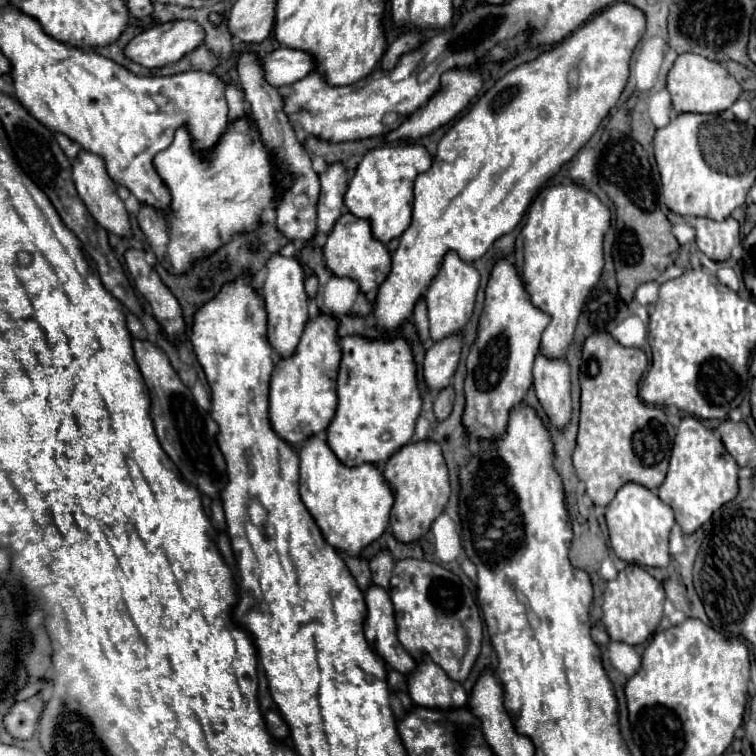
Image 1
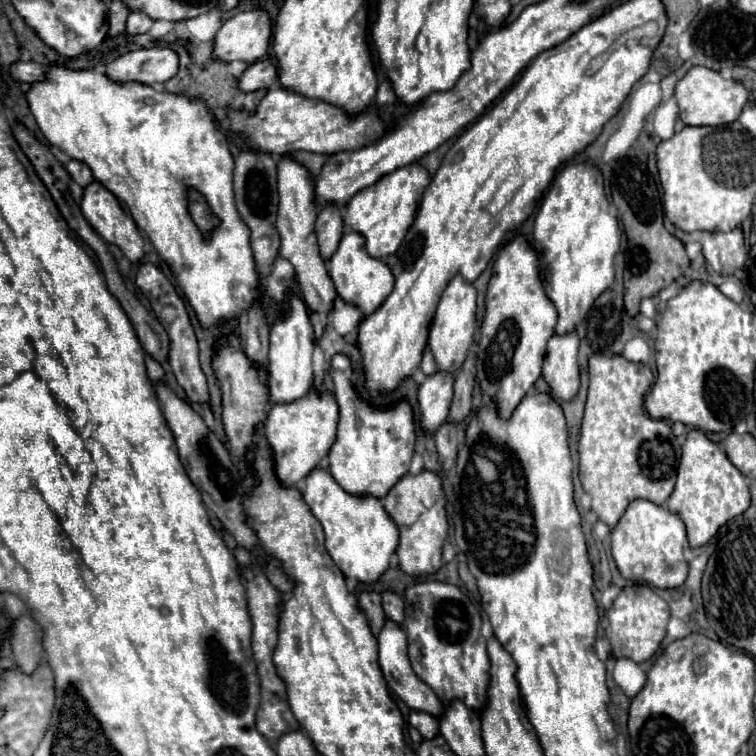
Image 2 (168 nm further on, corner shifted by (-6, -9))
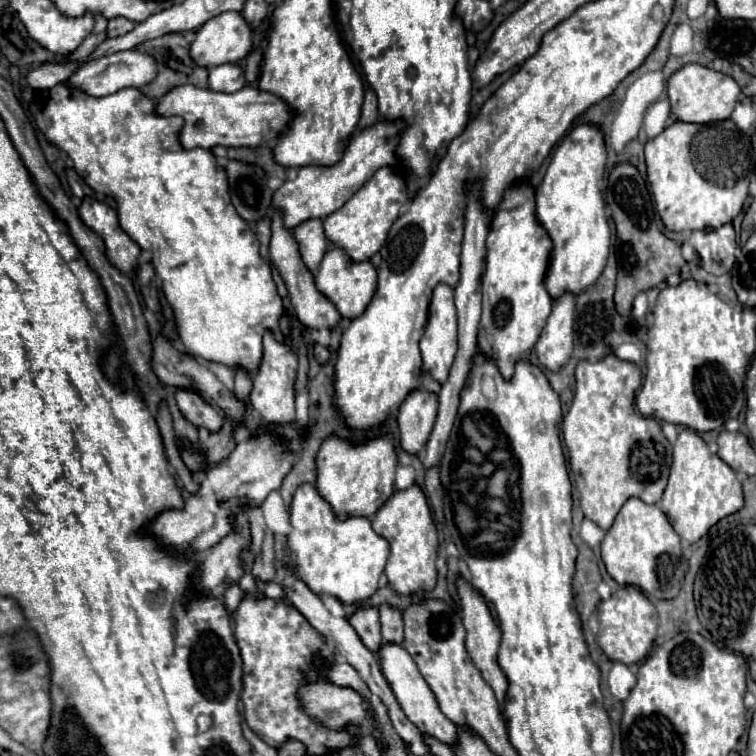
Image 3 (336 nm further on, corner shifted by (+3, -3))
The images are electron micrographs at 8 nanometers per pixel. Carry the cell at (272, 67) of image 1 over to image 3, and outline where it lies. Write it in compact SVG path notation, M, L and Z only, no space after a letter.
M238 64L214 66L214 70L210 70L208 74L208 88L216 92L236 92L244 88L244 84L244 72Z

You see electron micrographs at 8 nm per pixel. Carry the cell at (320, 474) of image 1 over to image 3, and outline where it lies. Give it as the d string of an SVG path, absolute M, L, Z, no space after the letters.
M302 484L290 506L290 524L292 532L288 534L288 548L296 564L294 574L298 574L314 594L334 596L342 604L360 604L378 590L390 544L372 530L368 518L336 520L316 486Z

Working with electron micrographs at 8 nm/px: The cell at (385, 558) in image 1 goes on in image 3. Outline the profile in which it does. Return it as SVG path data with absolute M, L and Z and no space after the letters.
M380 606L380 622L382 622L382 640L402 644L404 642L404 622L402 614L392 610L390 606Z

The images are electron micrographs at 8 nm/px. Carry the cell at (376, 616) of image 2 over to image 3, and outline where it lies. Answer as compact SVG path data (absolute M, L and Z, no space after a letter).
M360 608L354 612L350 618L352 628L358 632L360 640L368 650L378 650L382 646L382 636L380 636L380 620L378 620L378 610L376 608Z

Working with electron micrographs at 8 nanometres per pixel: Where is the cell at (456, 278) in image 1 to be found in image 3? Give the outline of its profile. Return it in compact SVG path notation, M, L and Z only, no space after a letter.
M438 284L432 294L430 302L430 320L426 326L426 332L420 340L420 350L422 350L422 360L424 360L424 374L434 378L436 382L444 384L448 380L450 366L454 362L456 350L458 350L458 340L456 340L456 306L454 306L454 288L448 284Z

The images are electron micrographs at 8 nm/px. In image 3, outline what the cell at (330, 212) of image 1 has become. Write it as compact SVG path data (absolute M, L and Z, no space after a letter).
M306 220L302 222L300 226L296 226L292 230L298 246L300 246L300 256L302 256L302 262L306 264L306 268L310 272L316 272L322 258L324 258L324 252L328 248L328 240L324 236L324 230L322 230L322 220Z

